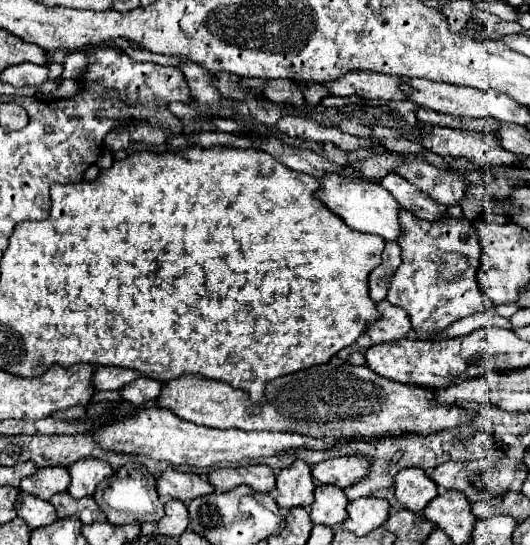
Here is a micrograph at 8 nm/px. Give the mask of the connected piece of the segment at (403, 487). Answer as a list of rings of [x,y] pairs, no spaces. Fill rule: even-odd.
[[[404,468],[396,474],[396,498],[398,502],[412,510],[420,512],[426,508],[426,504],[438,496],[436,482],[424,474],[424,470],[418,468]]]

